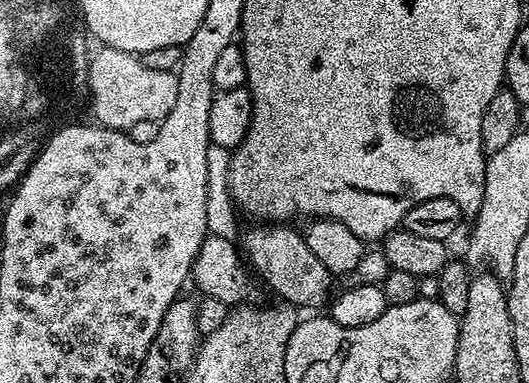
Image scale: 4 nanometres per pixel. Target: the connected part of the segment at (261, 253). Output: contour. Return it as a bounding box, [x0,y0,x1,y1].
[240,223,332,309]

